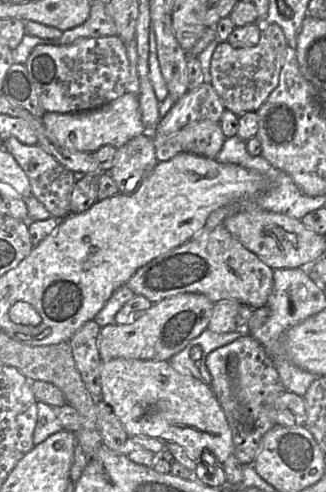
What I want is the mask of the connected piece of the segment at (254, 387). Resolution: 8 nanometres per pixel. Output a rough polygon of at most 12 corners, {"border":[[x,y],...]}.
{"border":[[250,333],[210,352],[210,387],[252,466],[286,391]]}

